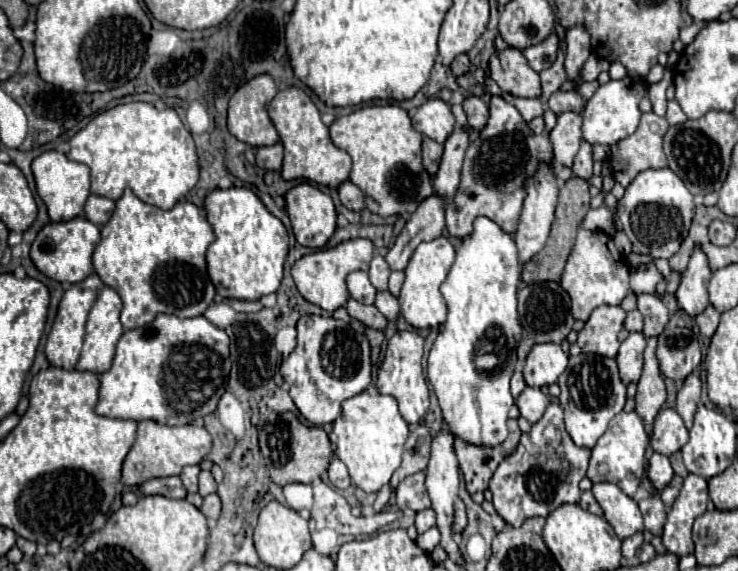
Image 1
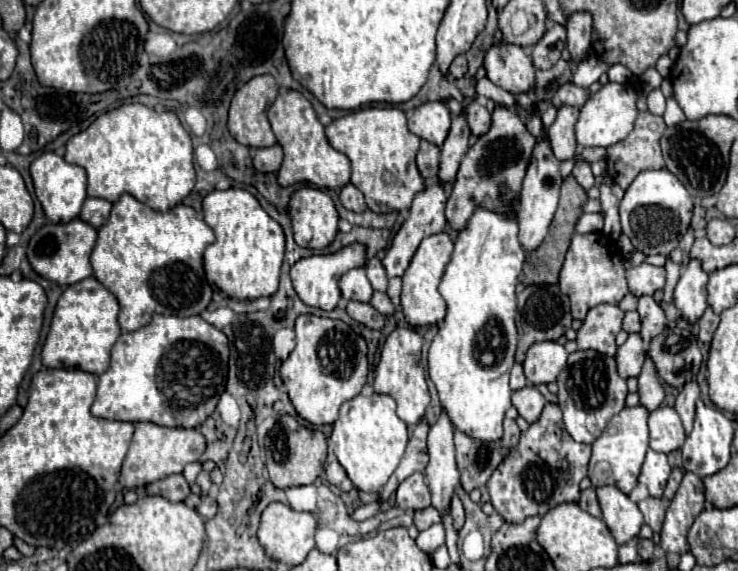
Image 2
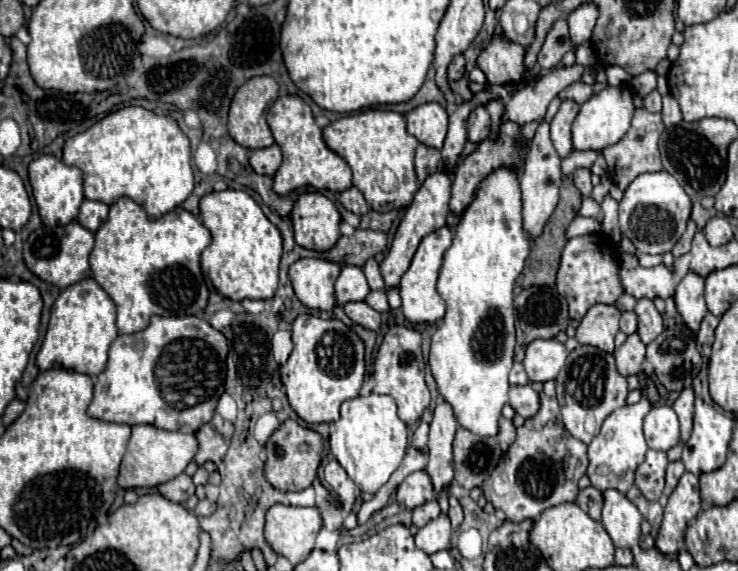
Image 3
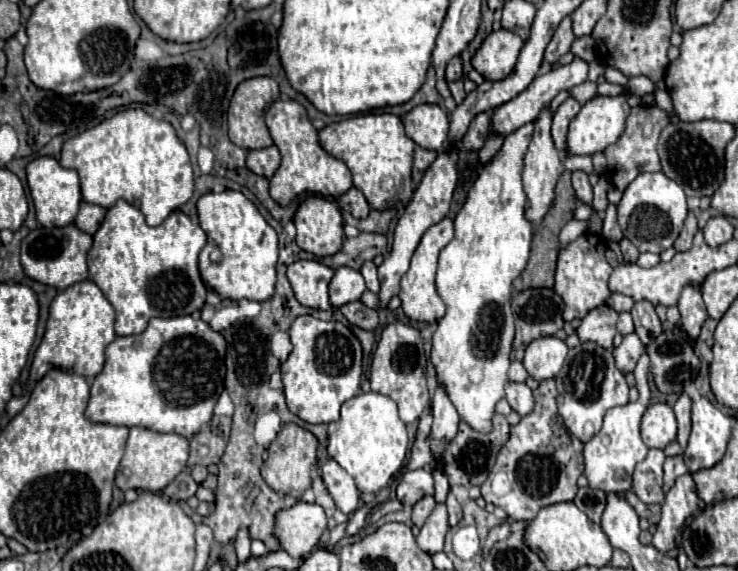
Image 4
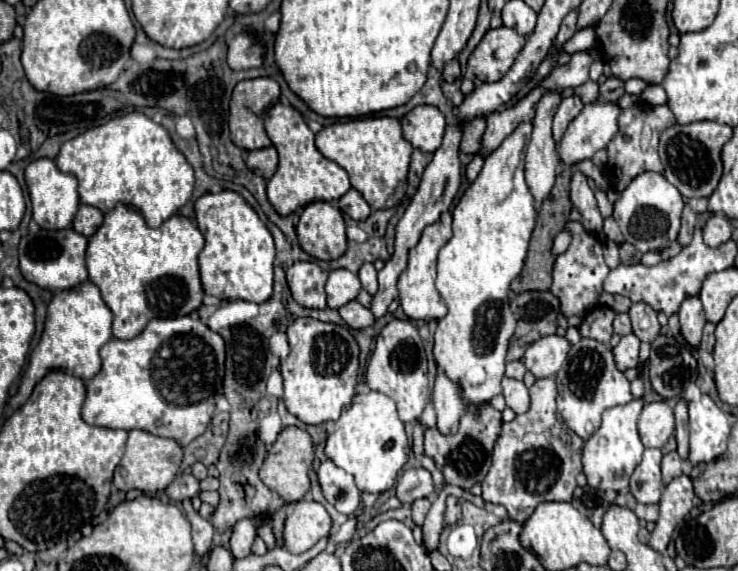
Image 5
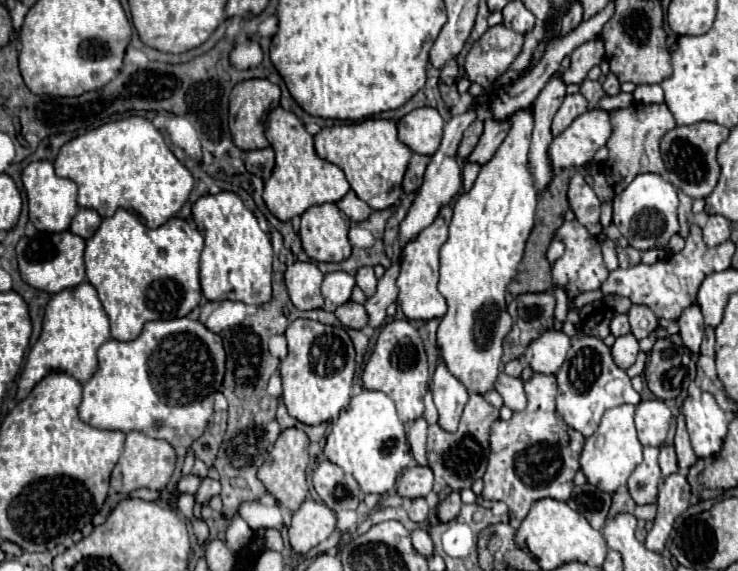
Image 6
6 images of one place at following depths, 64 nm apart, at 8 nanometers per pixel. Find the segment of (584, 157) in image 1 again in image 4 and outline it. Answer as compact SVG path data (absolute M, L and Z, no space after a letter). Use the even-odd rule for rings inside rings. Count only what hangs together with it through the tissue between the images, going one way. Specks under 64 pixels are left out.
M572 172L572 186L576 190L576 198L580 202L586 202L586 204L592 204L592 186L590 186L590 180L588 180L588 174L586 172Z

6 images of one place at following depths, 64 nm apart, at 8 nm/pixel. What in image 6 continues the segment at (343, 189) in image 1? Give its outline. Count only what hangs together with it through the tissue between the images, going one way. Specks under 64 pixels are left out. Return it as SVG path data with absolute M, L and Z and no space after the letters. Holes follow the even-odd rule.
M350 190L340 202L338 202L338 208L352 220L352 222L362 222L370 216L370 206L366 202L362 202L354 190Z

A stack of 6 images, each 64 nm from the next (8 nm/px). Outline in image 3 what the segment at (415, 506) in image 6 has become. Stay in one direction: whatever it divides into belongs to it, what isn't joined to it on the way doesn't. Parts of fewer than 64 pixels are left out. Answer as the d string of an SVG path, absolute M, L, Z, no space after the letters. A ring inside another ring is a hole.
M432 500L432 502L426 502L426 504L418 506L418 508L414 508L412 522L414 522L414 526L422 528L422 526L426 526L430 520L434 520L438 516L440 516L440 506L438 506L436 500Z

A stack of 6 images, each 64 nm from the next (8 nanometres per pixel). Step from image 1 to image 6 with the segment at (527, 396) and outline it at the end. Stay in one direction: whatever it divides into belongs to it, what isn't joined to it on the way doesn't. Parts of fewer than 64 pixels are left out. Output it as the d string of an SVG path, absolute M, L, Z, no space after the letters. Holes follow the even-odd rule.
M504 372L498 376L496 390L504 398L504 406L510 410L524 410L526 408L526 394L524 394L524 382L520 378L506 376Z

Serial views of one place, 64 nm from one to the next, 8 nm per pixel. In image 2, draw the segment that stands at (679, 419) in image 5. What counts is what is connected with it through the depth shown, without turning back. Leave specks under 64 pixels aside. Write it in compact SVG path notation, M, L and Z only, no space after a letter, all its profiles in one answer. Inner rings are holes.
M692 380L692 382L686 382L686 384L684 384L684 388L680 390L680 394L678 394L678 398L676 398L674 410L676 410L678 416L682 418L682 424L684 424L686 434L690 434L690 430L692 430L698 396L700 396L700 388L698 388L696 380Z

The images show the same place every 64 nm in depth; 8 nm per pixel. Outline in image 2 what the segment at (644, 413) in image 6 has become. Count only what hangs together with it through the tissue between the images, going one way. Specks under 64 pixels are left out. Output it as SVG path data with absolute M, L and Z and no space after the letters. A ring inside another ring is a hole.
M660 406L648 416L648 430L650 430L650 448L656 452L670 454L672 450L678 450L684 440L684 426L670 406Z

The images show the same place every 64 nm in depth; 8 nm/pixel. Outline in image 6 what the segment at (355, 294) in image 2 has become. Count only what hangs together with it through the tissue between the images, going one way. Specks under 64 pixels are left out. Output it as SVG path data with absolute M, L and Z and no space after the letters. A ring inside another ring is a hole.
M330 272L326 274L322 282L322 294L324 294L324 310L334 312L338 306L350 300L352 290L356 286L356 278L346 272Z

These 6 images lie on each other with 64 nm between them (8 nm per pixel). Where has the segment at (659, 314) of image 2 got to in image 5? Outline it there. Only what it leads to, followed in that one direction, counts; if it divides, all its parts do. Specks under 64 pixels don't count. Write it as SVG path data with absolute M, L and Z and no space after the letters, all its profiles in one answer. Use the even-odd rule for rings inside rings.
M638 302L638 304L632 304L628 314L632 318L634 334L642 342L654 342L654 338L660 334L660 324L658 324L656 312L646 302Z

